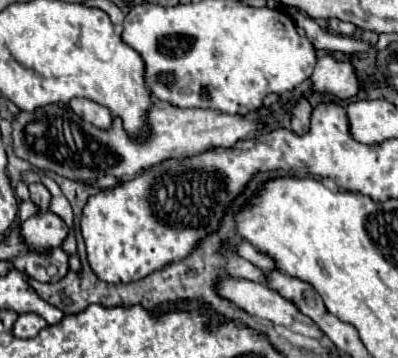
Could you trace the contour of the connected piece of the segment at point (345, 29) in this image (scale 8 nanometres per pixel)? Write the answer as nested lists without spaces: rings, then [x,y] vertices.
[[[328,19],[328,25],[334,33],[338,35],[354,35],[358,31],[358,27],[354,23],[348,23],[348,21],[340,21],[340,19]]]

